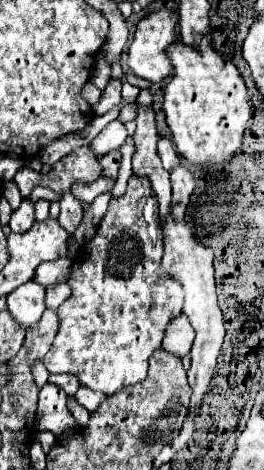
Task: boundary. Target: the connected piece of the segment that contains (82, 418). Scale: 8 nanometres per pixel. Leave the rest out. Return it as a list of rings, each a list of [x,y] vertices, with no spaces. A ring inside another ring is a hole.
[[[68,399],[68,409],[70,409],[72,417],[76,419],[76,423],[78,423],[80,427],[86,427],[86,423],[88,423],[88,419],[90,419],[90,413],[88,413],[84,407],[80,407],[74,399]]]

